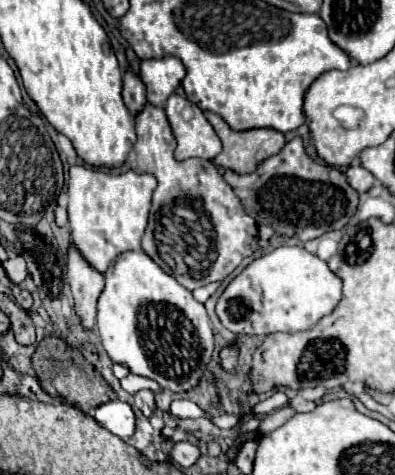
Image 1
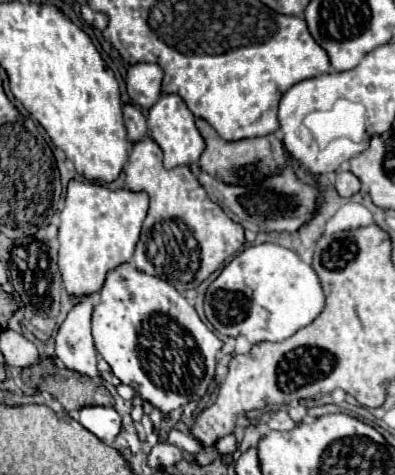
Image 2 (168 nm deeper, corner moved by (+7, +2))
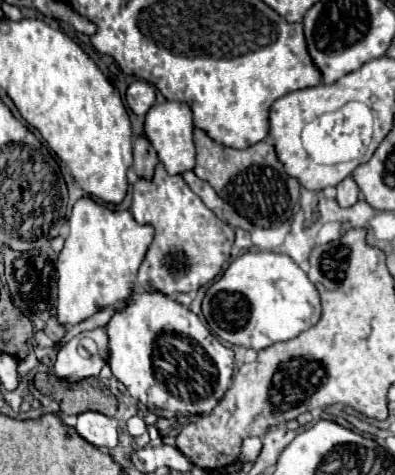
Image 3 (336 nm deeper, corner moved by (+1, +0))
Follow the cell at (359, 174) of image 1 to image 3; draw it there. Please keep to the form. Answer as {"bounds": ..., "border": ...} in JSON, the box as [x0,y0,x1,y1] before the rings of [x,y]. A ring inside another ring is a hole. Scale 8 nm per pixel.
{"bounds":[337,177,359,207],"border":[[[347,177],[343,179],[339,185],[337,185],[337,201],[341,207],[351,207],[355,205],[359,199],[359,187],[355,185],[355,179],[353,177]]]}

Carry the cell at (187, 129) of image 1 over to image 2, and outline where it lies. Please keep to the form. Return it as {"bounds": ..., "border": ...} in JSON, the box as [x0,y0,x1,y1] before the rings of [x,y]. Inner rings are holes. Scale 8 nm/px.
{"bounds":[147,95,205,169],"border":[[[161,95],[161,99],[149,109],[147,129],[149,129],[151,139],[161,147],[163,165],[167,169],[173,169],[177,165],[189,165],[189,167],[195,165],[201,151],[205,149],[205,141],[201,139],[201,135],[195,127],[195,117],[179,95]]]}

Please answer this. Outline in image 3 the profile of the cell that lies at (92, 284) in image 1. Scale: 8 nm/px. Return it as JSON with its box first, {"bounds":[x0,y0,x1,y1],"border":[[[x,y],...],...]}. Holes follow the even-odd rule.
{"bounds":[55,329,107,383],"border":[[[105,329],[83,331],[69,339],[57,353],[55,375],[69,383],[99,377],[101,367],[107,363],[107,333]]]}

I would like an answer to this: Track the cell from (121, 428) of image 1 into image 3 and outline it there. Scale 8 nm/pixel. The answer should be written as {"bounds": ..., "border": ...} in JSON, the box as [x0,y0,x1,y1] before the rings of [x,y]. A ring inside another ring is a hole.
{"bounds":[75,411,119,449],"border":[[[85,411],[75,425],[77,433],[99,449],[113,449],[119,441],[119,425],[113,417],[99,411]]]}

